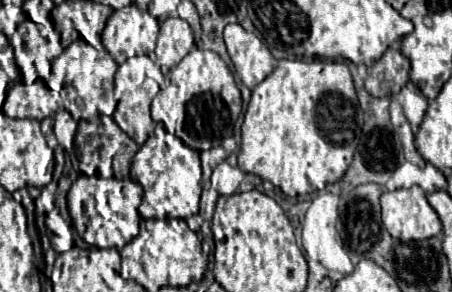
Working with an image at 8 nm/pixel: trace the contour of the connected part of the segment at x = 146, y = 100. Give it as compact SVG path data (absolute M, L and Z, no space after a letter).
M134 56L128 58L116 72L114 78L114 88L116 88L116 98L118 98L118 108L114 112L114 120L116 124L136 142L136 144L144 144L146 138L154 132L154 122L150 118L150 102L156 96L152 90L152 86L146 84L146 60L148 56Z

